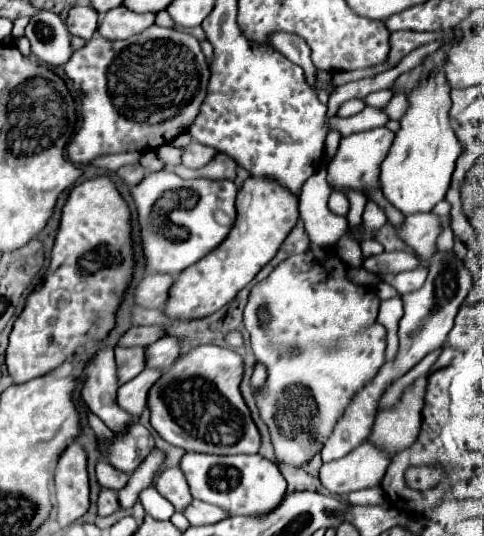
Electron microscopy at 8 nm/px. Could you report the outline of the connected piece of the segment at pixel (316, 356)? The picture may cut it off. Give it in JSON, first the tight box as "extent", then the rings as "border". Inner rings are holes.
{"extent":[245,247,387,467],"border":[[[309,247],[305,253],[301,255],[293,255],[293,257],[287,257],[285,261],[281,261],[273,273],[257,283],[251,291],[251,297],[249,297],[249,303],[245,307],[245,327],[251,335],[251,345],[253,345],[253,353],[255,353],[255,359],[259,363],[263,363],[267,367],[267,381],[261,389],[255,391],[255,403],[257,403],[257,409],[259,409],[259,415],[261,419],[267,423],[269,427],[269,435],[271,435],[271,443],[273,443],[273,449],[275,449],[275,463],[277,465],[291,465],[291,467],[303,467],[307,461],[311,461],[325,445],[325,441],[329,439],[329,435],[333,433],[337,421],[343,417],[343,413],[347,411],[347,407],[351,405],[351,401],[355,399],[355,395],[365,387],[365,383],[369,383],[373,377],[377,377],[377,373],[381,371],[381,367],[385,365],[385,347],[387,347],[387,341],[385,341],[385,327],[379,325],[377,321],[377,313],[379,313],[379,297],[375,295],[373,289],[367,289],[367,287],[361,287],[361,285],[353,285],[347,277],[345,277],[345,265],[341,259],[333,259],[333,249],[319,249],[319,247]],[[261,311],[267,313],[267,321],[263,323],[261,321]]]}

